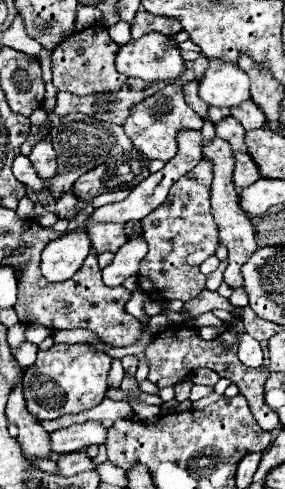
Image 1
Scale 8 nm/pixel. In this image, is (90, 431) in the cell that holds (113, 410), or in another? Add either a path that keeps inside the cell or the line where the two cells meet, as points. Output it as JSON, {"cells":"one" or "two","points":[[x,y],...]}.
{"cells":"two","points":[[49,433],[75,424],[84,424],[88,421],[99,422]]}

